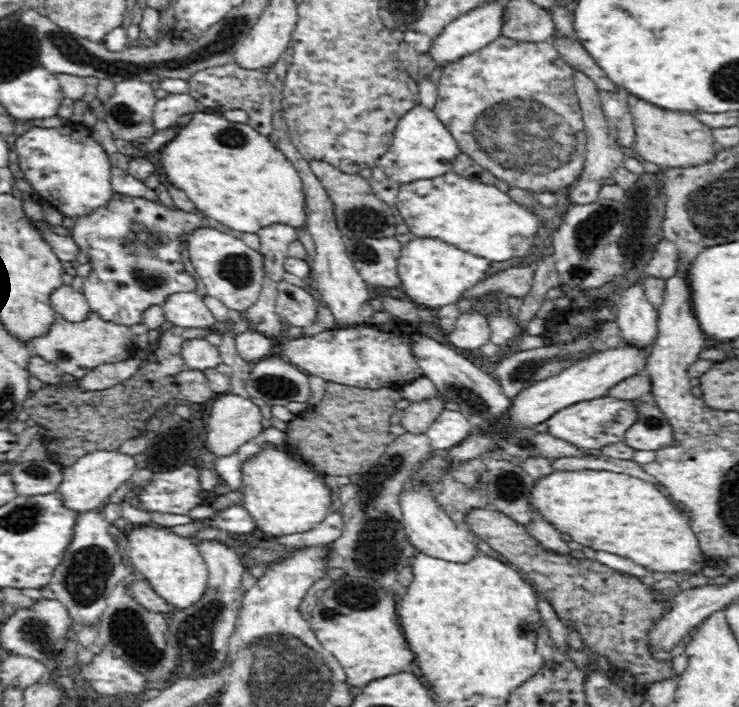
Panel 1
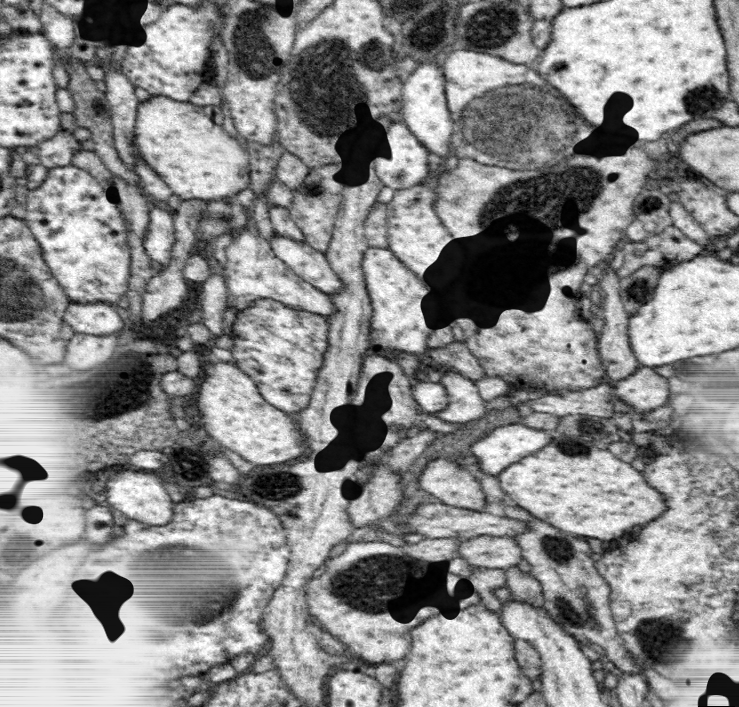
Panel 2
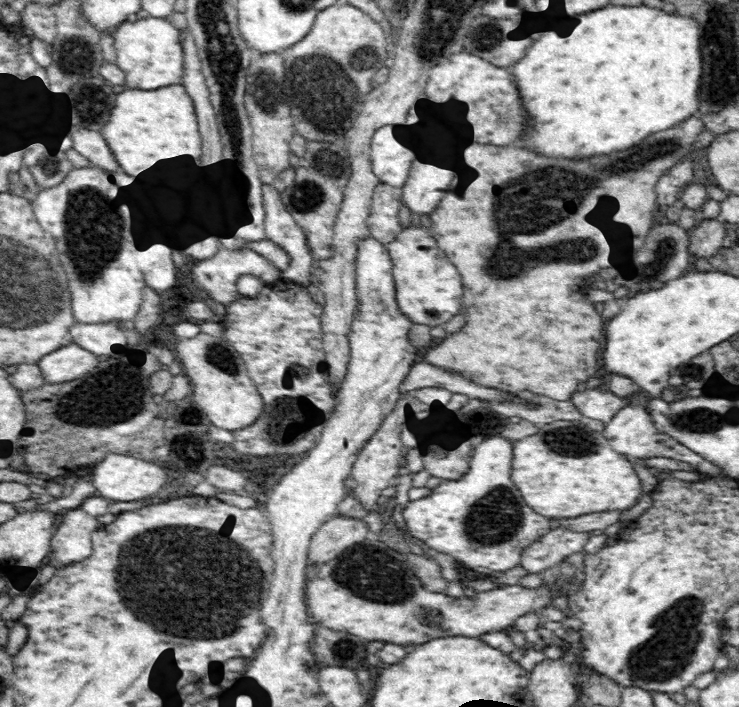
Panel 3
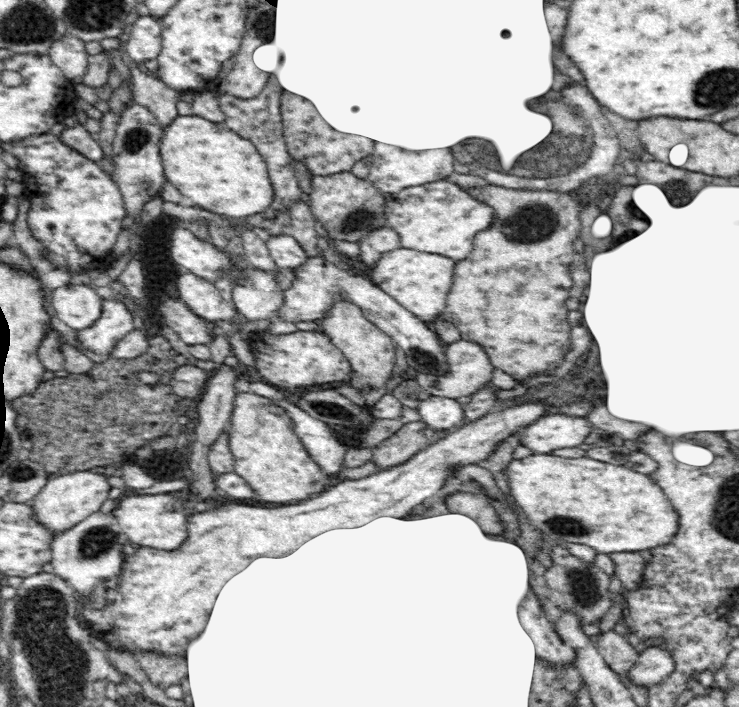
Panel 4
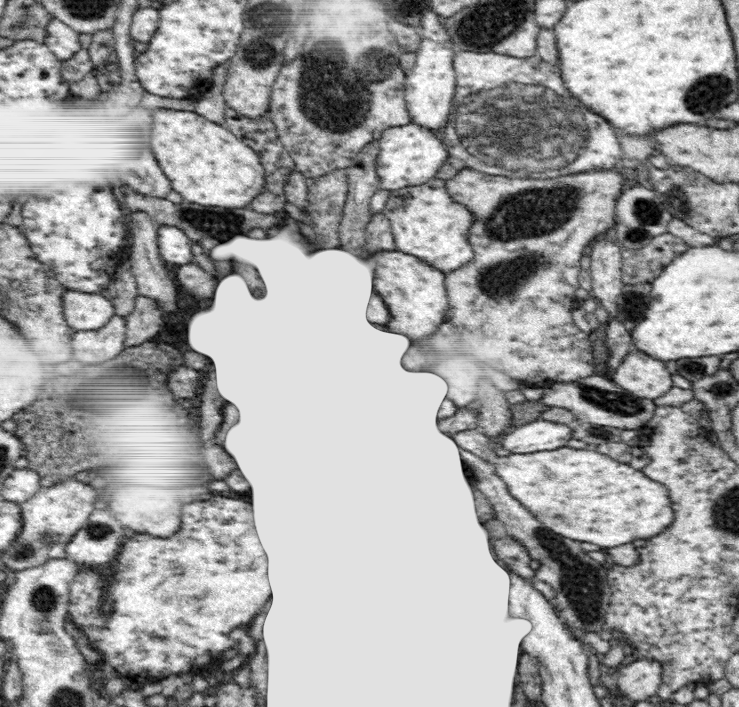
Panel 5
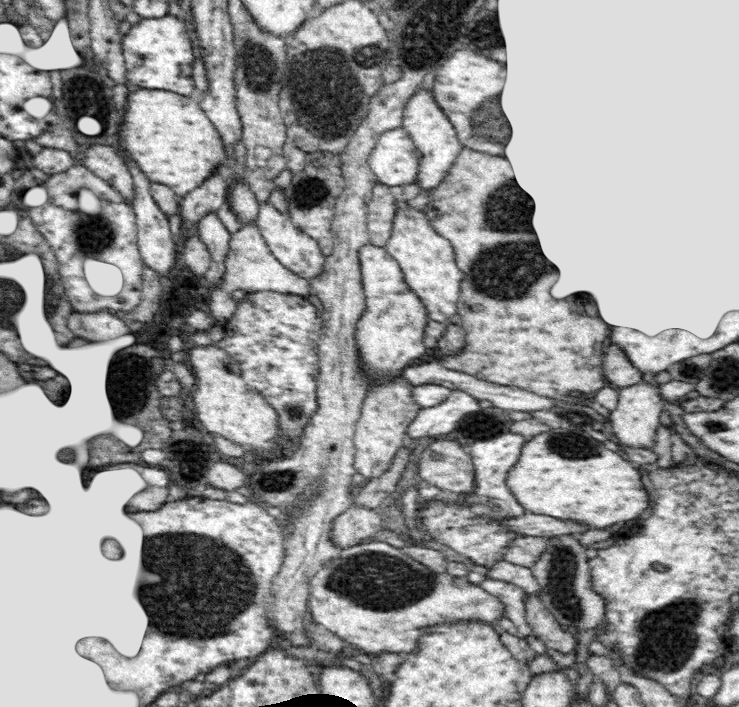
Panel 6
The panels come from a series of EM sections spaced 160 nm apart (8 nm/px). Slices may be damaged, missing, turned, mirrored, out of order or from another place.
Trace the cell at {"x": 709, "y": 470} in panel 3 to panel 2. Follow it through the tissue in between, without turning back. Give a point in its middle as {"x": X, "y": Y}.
{"x": 646, "y": 391}

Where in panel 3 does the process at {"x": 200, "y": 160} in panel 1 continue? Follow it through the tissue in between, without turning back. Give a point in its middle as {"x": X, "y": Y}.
{"x": 155, "y": 135}

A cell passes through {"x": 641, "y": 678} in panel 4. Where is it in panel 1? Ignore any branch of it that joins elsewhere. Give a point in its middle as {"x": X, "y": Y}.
{"x": 689, "y": 608}

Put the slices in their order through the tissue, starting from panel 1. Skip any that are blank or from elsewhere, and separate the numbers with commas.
1, 4, 5, 2, 6, 3

